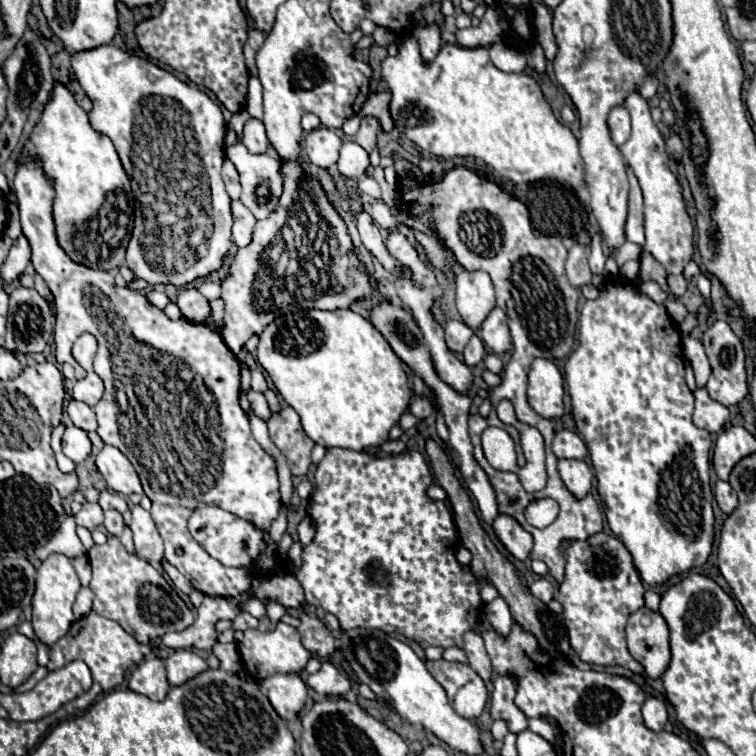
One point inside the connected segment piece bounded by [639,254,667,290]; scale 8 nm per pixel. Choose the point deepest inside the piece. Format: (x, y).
(649, 268)

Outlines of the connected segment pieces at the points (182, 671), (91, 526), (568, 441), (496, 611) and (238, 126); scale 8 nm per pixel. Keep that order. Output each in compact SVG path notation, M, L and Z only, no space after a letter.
M175 650L165 658L167 680L171 686L179 686L179 684L187 682L189 678L197 676L205 668L207 668L207 662L191 650Z
M85 502L81 512L75 514L75 520L77 520L77 526L85 526L87 530L95 530L97 526L103 524L103 510L99 504Z
M557 430L551 450L557 458L575 458L575 460L583 460L587 456L587 446L585 442L571 430Z
M495 598L493 602L489 602L485 606L485 616L491 622L491 626L495 628L495 632L499 632L501 636L507 636L507 632L511 632L513 618L509 614L509 606L501 598Z
M241 110L241 112L237 112L237 114L233 114L233 118L231 118L231 122L229 122L229 126L235 130L235 134L237 134L237 138L241 140L243 138L243 126L247 124L247 120L249 120L251 116L249 116L249 112L247 110Z

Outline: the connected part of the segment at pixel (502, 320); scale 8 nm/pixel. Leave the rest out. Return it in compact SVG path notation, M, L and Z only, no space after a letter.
M495 306L491 314L485 318L485 322L481 324L479 336L495 354L503 354L509 348L507 314L499 306Z

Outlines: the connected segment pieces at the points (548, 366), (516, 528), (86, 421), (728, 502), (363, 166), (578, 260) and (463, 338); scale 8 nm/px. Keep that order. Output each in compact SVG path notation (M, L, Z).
M535 358L529 368L527 398L531 408L543 416L557 420L563 416L563 378L559 368L545 358Z
M497 516L493 522L493 530L501 544L517 558L525 560L533 548L531 534L511 516Z
M71 400L69 406L67 406L67 414L69 414L71 422L73 422L77 428L81 428L81 430L85 430L85 432L97 430L95 412L93 412L87 404L77 402L77 400Z
M719 480L715 484L715 500L725 514L731 514L739 506L735 490L729 486L729 482L723 482L723 480Z
M347 140L341 146L341 156L339 156L337 166L345 178L357 180L369 168L369 152L365 148L361 148L359 144L355 144L353 140Z
M575 244L571 250L569 250L569 258L567 258L567 278L571 282L573 288L581 290L583 286L589 286L591 284L591 270L589 270L589 264L587 264L587 254L583 250L581 244Z
M447 320L445 322L445 340L449 350L453 352L463 352L465 344L469 342L469 338L473 336L473 330L463 324L461 320Z

